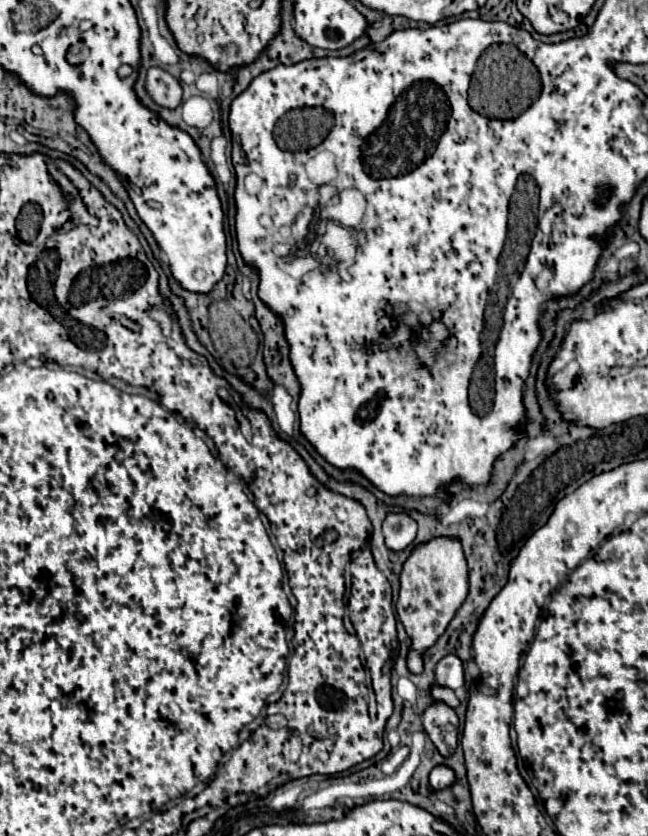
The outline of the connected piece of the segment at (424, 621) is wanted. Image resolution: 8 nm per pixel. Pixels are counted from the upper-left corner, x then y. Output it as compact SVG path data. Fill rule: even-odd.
M438 537L422 543L404 563L400 573L400 599L396 603L398 617L404 623L408 637L412 639L408 651L408 671L420 675L424 671L424 653L438 641L446 631L448 623L460 609L468 595L468 567L458 539Z

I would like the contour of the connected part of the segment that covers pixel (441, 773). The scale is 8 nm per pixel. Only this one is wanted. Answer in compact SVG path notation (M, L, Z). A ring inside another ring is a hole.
M436 765L432 771L430 771L430 785L434 789L448 789L456 783L456 773L452 767L448 765Z

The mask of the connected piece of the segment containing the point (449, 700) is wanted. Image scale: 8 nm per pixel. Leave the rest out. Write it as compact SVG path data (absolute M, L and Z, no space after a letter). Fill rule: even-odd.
M434 683L434 685L430 687L430 695L432 695L434 701L442 701L442 703L446 703L446 705L452 707L452 709L456 709L456 707L460 705L460 699L456 697L456 693L454 693L452 689L448 689L448 687L438 685L438 683Z

